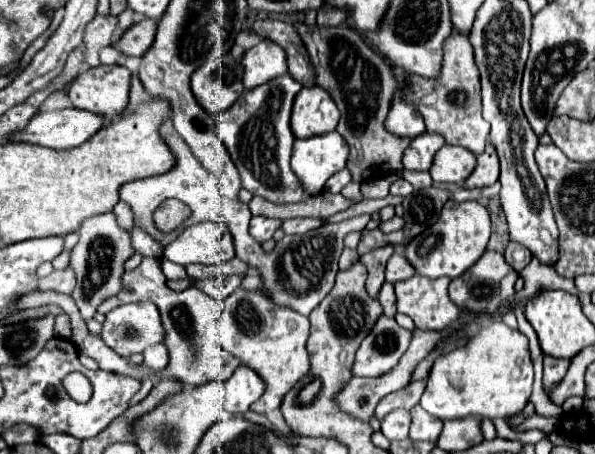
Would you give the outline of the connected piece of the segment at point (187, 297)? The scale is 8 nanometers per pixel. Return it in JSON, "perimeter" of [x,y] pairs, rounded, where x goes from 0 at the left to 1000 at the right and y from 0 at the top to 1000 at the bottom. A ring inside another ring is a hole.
{"perimeter":[[[242,568],[229,595],[208,599],[205,630],[208,630],[205,643],[198,652],[192,652],[188,661],[178,661],[175,670],[168,670],[165,687],[182,692],[195,674],[205,674],[212,665],[239,665],[239,661],[252,661],[266,674],[272,714],[279,727],[279,767],[286,775],[286,802],[279,806],[279,815],[272,815],[259,828],[262,837],[296,833],[309,850],[333,850],[339,841],[383,837],[393,824],[393,815],[403,806],[403,797],[397,789],[390,789],[383,775],[370,771],[370,762],[353,753],[346,740],[350,709],[356,709],[370,696],[373,670],[366,661],[346,652],[333,634],[316,634],[309,643],[286,639],[279,630],[279,608],[272,604],[266,568]]]}

